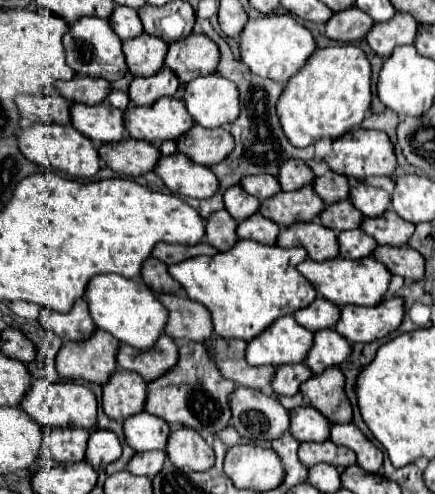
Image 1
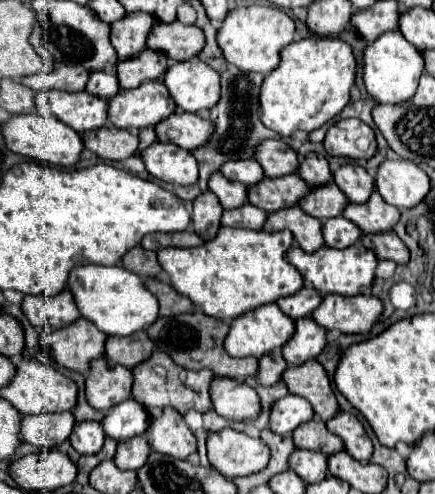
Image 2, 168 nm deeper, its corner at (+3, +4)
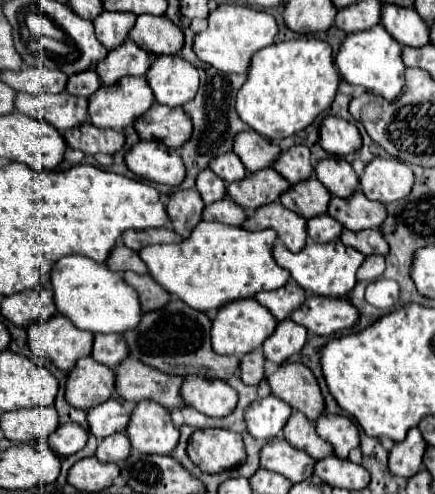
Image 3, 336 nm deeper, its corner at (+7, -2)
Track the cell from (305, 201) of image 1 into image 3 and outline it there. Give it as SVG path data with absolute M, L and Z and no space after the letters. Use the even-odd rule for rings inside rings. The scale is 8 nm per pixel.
M261 170L255 174L247 174L243 180L227 186L227 194L233 202L237 202L247 212L261 208L261 204L271 204L279 200L279 194L289 190L289 182L281 178L275 170Z

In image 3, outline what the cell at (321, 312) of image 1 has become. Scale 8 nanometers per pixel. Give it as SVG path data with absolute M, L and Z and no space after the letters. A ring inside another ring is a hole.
M289 280L287 286L283 286L281 290L257 294L255 300L259 304L263 304L267 310L271 310L277 320L285 320L297 306L301 306L301 302L305 300L305 290L301 290L301 286L297 286L297 282Z

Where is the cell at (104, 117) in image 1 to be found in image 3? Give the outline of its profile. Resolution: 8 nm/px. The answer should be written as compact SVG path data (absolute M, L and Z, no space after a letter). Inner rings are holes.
M19 92L15 98L15 108L21 114L27 114L31 118L37 118L55 126L61 134L89 120L87 98L73 96L69 92L37 94L37 96Z

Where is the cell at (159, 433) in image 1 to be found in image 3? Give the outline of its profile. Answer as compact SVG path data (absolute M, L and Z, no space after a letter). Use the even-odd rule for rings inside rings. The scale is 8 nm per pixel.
M111 398L89 410L87 422L89 422L89 432L99 440L107 438L109 434L125 432L125 426L129 424L129 414L119 400Z

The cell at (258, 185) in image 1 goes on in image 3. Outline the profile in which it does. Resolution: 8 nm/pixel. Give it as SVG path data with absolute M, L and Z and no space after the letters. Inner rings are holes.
M233 152L213 158L213 162L209 164L209 168L211 168L217 176L221 176L227 184L239 182L241 178L247 176L247 168L245 168L243 162L239 160L239 156L233 154Z

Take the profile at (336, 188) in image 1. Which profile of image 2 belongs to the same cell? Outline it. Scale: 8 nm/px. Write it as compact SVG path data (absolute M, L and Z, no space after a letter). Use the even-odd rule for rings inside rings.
M309 152L305 158L299 160L299 176L309 184L309 186L321 186L331 180L331 168L325 156Z

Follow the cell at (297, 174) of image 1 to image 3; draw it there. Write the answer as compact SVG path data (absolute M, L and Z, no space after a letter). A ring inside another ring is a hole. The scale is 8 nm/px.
M251 130L237 134L233 152L241 158L241 162L249 172L257 172L257 170L273 168L273 162L277 162L283 150Z

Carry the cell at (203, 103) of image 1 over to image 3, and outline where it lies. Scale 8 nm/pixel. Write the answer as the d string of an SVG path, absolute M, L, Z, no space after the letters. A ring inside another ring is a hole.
M157 56L147 72L147 82L159 104L181 108L199 90L199 72L181 56Z

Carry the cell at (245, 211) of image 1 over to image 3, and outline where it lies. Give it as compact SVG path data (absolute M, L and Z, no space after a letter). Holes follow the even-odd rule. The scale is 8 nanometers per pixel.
M209 168L199 172L195 188L199 190L199 194L201 194L201 198L203 198L205 204L213 204L213 202L217 202L221 198L227 198L227 194L225 194L227 184L219 176L215 176Z

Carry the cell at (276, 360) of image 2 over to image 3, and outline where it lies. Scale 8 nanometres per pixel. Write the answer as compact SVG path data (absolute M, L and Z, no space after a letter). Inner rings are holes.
M255 350L251 354L245 354L241 358L241 380L245 384L257 386L265 378L265 356L261 350Z

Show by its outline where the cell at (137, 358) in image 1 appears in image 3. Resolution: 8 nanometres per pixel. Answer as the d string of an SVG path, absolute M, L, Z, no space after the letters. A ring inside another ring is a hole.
M97 334L91 356L105 366L117 368L119 362L129 356L129 350L121 334Z

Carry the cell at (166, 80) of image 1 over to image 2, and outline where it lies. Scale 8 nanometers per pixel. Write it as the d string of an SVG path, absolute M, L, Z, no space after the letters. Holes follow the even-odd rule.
M145 48L131 60L121 60L117 64L119 86L137 88L137 84L141 84L143 80L161 78L165 74L165 68L167 68L167 58L163 54Z

